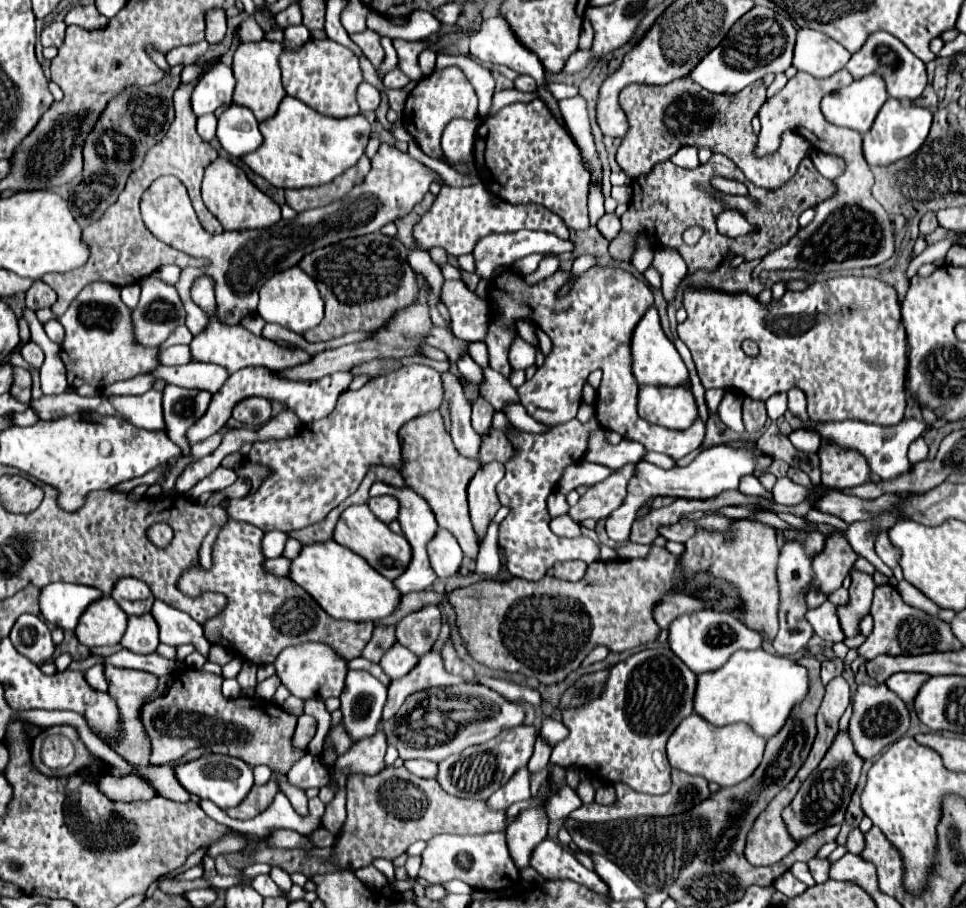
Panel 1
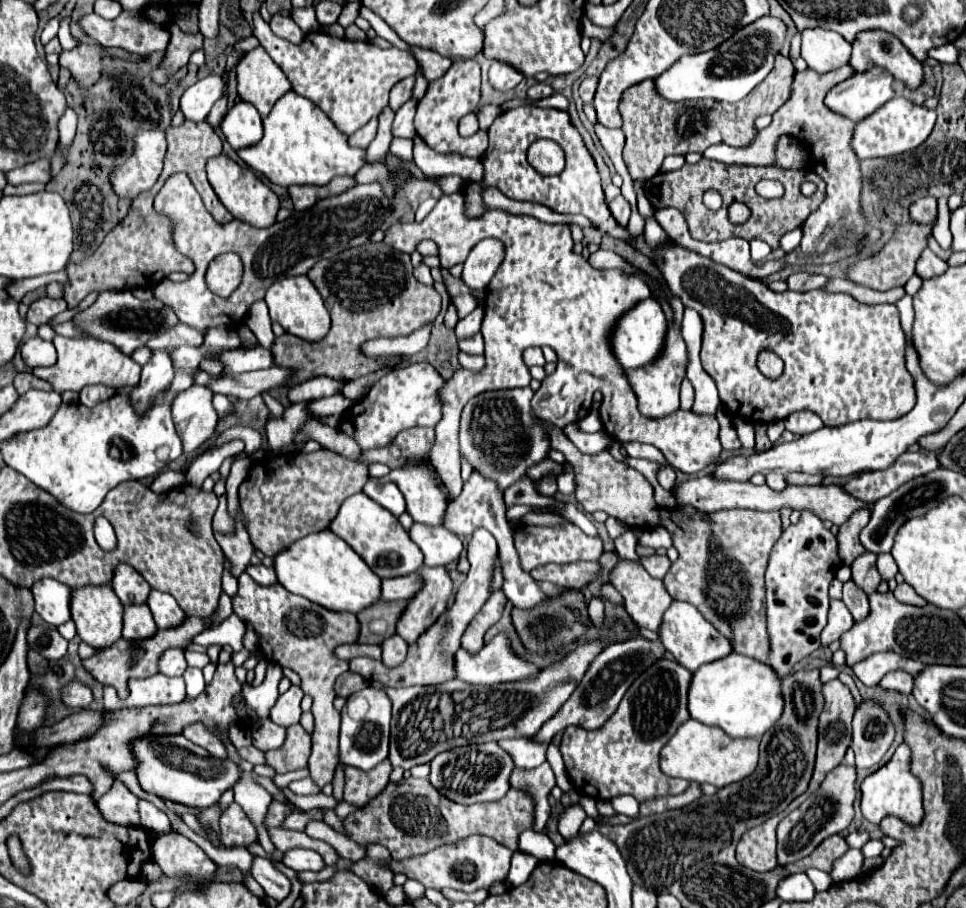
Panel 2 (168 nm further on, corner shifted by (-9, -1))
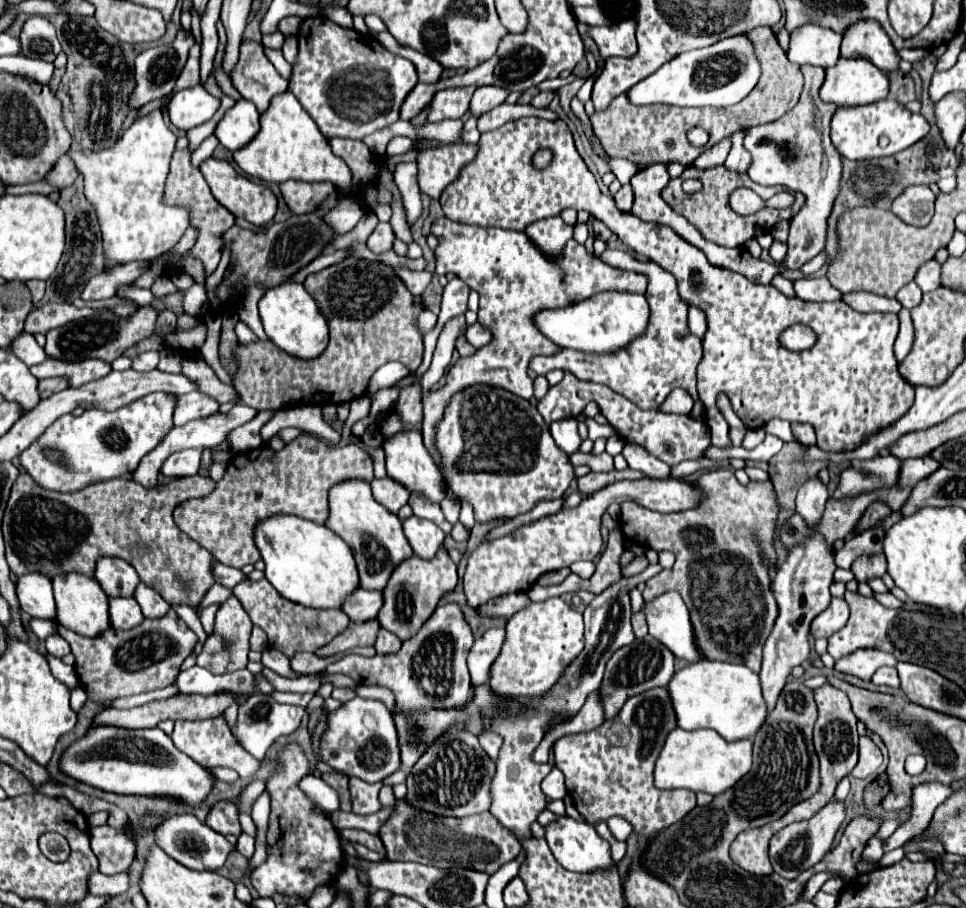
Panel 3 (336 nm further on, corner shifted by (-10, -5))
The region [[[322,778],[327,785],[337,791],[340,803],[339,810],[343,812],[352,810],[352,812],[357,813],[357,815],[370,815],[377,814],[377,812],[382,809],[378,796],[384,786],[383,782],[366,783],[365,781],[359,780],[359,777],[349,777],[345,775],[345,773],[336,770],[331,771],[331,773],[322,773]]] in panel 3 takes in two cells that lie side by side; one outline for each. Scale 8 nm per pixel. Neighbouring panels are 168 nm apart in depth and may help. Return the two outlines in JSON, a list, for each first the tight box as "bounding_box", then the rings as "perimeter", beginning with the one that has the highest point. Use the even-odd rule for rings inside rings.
[{"bounding_box":[322,771,352,812],"perimeter":[[[331,771],[331,773],[322,773],[322,778],[327,785],[337,791],[339,796],[339,810],[343,812],[349,812],[352,810],[352,803],[350,800],[350,792],[348,788],[349,776],[345,775],[341,771]]]},{"bounding_box":[348,777,384,815],"perimeter":[[[350,777],[348,788],[352,812],[357,813],[357,815],[377,814],[382,809],[378,796],[383,786],[384,784],[381,781],[366,783],[359,780],[359,777]]]}]

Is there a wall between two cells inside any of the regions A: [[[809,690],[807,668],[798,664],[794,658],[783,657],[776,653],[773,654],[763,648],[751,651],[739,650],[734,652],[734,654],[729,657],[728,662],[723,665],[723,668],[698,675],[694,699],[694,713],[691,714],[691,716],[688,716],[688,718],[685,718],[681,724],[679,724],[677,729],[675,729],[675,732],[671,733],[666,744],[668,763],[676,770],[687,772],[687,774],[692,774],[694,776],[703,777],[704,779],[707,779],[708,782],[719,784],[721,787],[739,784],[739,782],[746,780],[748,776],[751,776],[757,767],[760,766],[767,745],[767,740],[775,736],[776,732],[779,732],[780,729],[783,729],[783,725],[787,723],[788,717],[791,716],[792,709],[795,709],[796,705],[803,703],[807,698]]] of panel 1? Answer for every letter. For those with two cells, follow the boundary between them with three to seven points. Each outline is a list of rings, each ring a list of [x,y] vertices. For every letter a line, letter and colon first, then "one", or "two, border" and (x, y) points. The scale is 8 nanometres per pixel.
A: two, border (694, 713), (699, 713), (715, 726), (734, 722), (746, 722), (758, 735), (767, 739)

